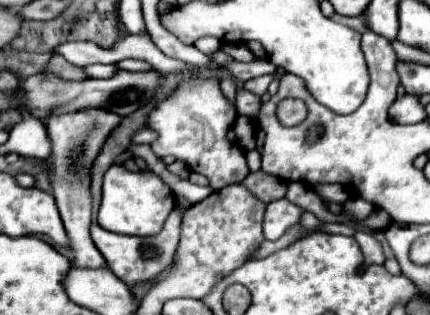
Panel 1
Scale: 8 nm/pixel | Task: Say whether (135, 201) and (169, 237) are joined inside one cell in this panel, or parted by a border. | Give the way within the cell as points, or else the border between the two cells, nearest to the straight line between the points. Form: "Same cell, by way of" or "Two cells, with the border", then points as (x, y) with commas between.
Two cells, with the border (98, 224), (103, 229), (113, 233), (150, 237), (161, 232), (165, 221), (167, 221), (169, 215), (175, 209)

